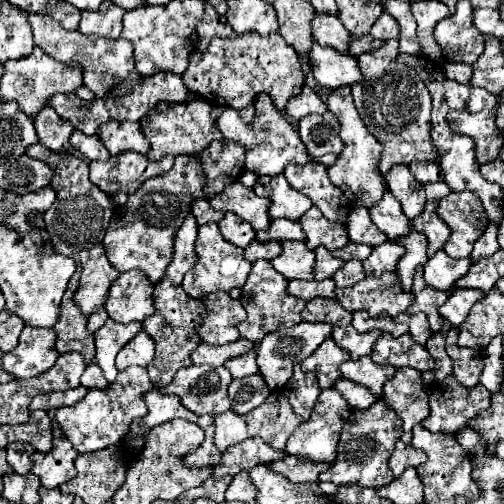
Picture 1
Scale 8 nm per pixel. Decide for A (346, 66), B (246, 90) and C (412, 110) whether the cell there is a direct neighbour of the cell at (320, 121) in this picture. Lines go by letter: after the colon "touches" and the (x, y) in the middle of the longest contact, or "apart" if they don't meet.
A: apart
B: apart
C: apart

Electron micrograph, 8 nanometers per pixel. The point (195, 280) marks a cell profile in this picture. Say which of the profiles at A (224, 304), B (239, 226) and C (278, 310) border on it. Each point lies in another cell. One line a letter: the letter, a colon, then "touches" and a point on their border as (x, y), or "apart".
A: touches (215, 291)
B: touches (227, 239)
C: touches (247, 275)

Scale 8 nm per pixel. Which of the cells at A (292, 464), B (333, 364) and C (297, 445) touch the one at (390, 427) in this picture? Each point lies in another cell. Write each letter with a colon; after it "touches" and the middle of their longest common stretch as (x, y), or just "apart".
A: touches (323, 472)
B: apart
C: touches (339, 437)

